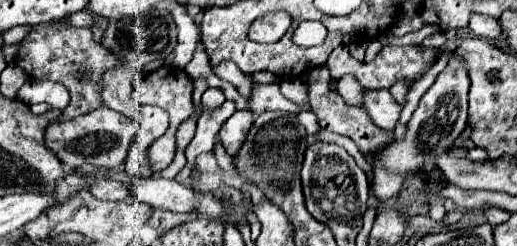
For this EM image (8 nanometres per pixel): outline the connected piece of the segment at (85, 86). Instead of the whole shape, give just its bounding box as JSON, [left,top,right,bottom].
[16,22,118,120]

